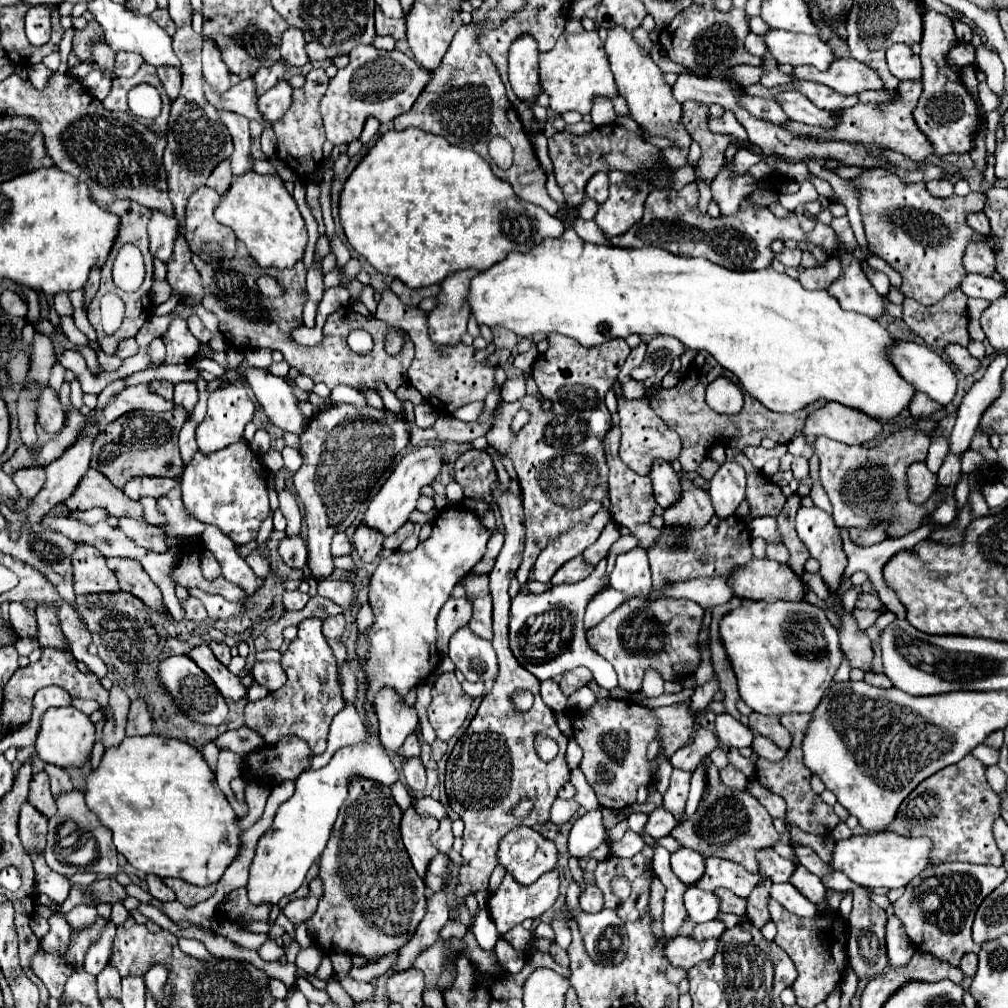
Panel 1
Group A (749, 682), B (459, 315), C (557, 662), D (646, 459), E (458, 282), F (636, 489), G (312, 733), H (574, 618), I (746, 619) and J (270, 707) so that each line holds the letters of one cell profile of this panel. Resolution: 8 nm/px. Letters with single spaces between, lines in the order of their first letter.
A I
B E
C H
D
F
G J

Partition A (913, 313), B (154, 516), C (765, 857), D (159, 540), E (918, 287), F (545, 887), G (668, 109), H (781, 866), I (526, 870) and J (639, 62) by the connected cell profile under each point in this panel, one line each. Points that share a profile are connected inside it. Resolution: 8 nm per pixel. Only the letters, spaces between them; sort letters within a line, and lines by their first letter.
A
B
C H
D
E
F
G J
I

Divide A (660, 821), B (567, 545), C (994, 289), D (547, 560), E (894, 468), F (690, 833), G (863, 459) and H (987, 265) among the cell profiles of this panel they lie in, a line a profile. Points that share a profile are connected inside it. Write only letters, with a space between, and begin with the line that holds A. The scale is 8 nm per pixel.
A
B D
C
E G
F
H

